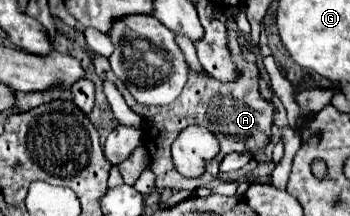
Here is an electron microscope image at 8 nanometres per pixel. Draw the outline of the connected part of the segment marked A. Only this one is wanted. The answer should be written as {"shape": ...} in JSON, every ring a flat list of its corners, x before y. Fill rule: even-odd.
{"shape":[[228,32,228,46,230,46,230,52,232,52,232,60,234,64,242,70,242,76,234,82,228,82,228,84,222,84,214,78,210,78,208,74,204,76,198,76,196,72,190,70,190,76,188,76,188,82,186,82,186,88,182,90,182,94,178,96,178,100,174,100,172,104,168,106,154,106,154,108,146,108,142,104,138,104,130,92,120,84,120,80,114,76,108,60,104,56,98,56,94,54,92,62,96,66,96,74,102,78,102,80,110,80,118,86,120,94,124,96,124,100,128,102,128,106,142,118,148,118,148,126,144,130,144,146,148,150,148,156,150,156,150,168,152,172,156,174,156,188,160,190,192,190,192,188,200,188,200,186,210,186,212,180,216,178,218,174,218,164,222,162,222,158,228,154,228,152,250,152,250,154,256,154,260,150,266,148,266,144,270,142,268,134,270,134,270,126,274,122,274,108,272,104,264,102,260,92,258,92,258,66,254,62,248,62,244,60,244,54,242,54,242,46,238,42,238,32],[226,86,236,86,242,94,232,94,230,90,226,90],[192,124,198,124,198,126,206,126,212,134,216,134,216,138,220,140,220,154,208,162,208,170,204,176,200,178,182,178,174,164,172,164,172,156,170,156,170,146,172,142,178,138,178,134,182,132,182,128,188,128]]}

